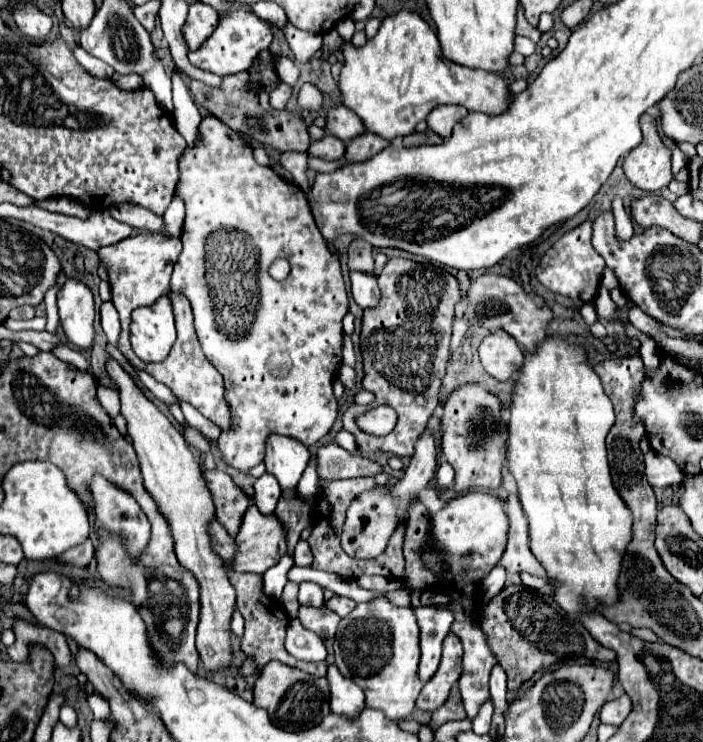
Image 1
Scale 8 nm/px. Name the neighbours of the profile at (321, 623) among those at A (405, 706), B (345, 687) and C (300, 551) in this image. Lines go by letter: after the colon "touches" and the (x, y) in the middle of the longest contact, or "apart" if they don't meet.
A: touches (337, 627)
B: apart
C: apart

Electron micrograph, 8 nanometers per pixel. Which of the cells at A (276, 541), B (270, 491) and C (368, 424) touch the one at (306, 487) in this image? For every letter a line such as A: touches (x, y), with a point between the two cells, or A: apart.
A: apart
B: apart
C: apart

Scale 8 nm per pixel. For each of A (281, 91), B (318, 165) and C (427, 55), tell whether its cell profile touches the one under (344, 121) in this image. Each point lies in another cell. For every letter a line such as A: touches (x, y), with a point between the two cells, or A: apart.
A: apart
B: apart
C: touches (355, 113)

